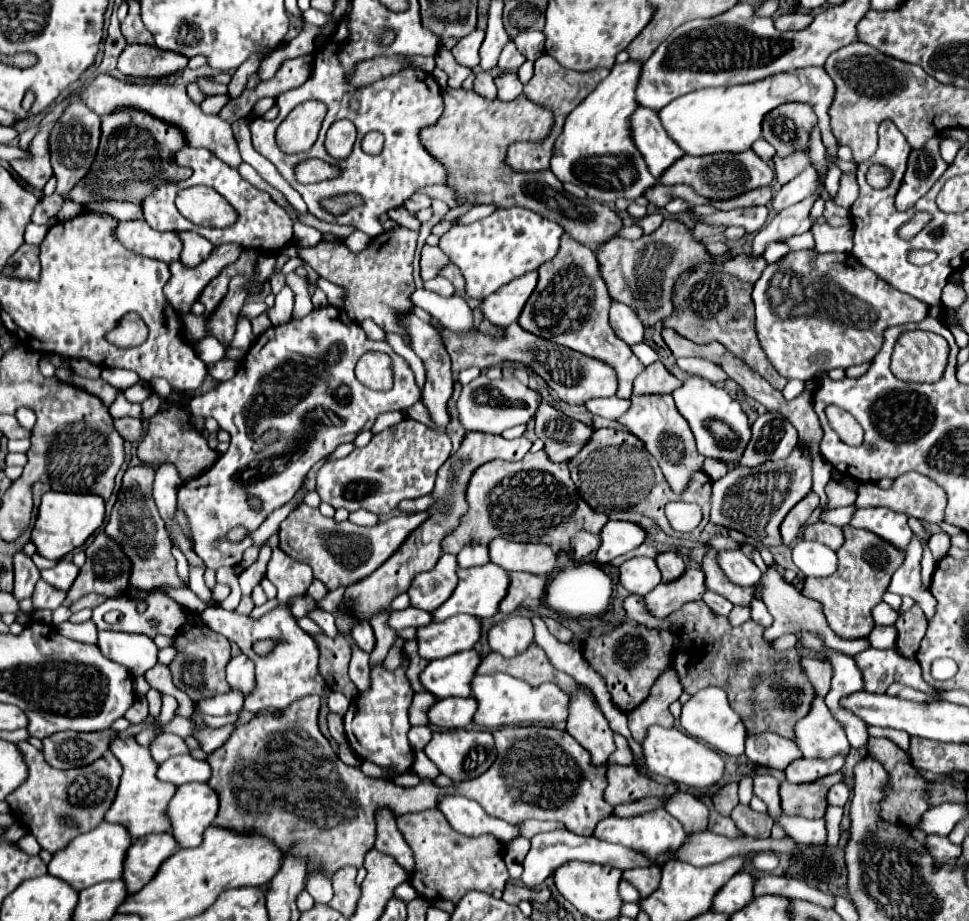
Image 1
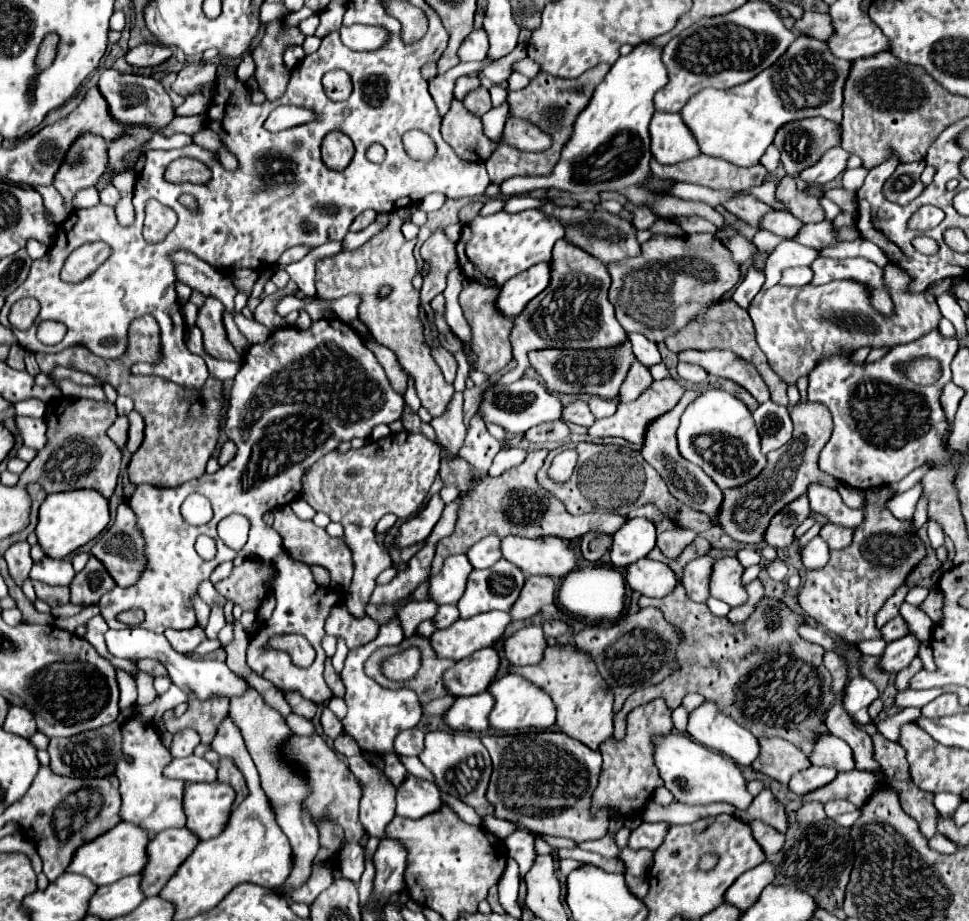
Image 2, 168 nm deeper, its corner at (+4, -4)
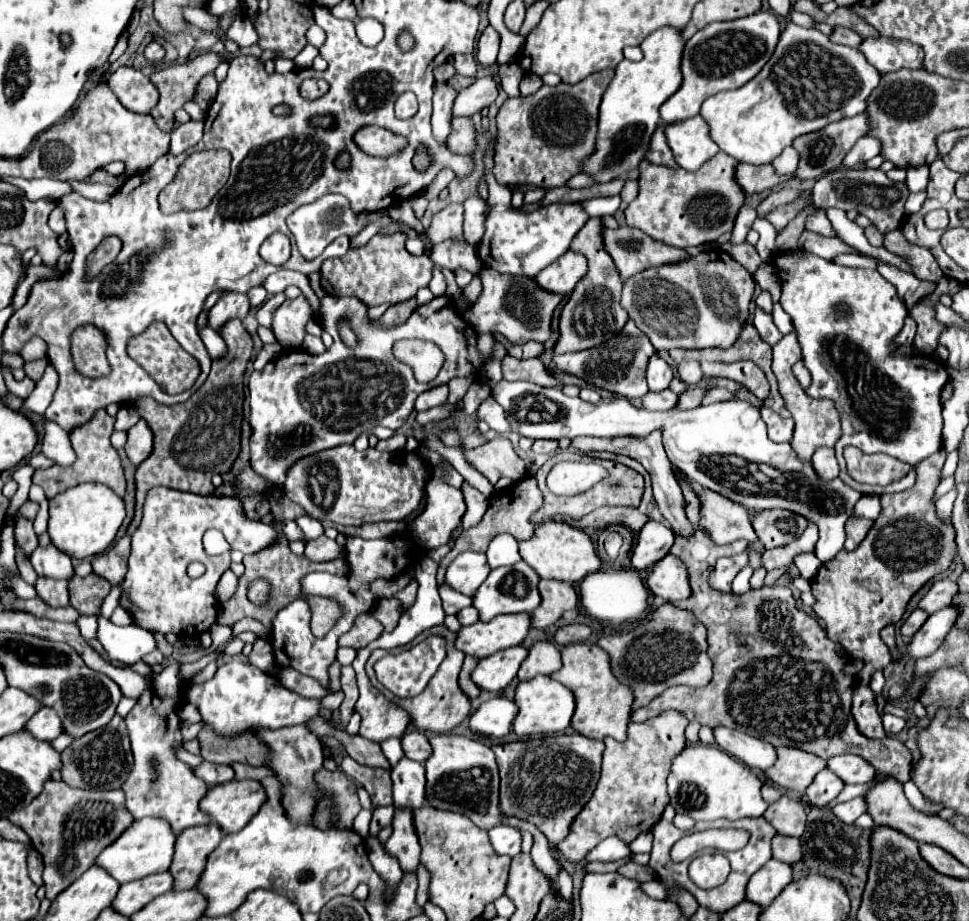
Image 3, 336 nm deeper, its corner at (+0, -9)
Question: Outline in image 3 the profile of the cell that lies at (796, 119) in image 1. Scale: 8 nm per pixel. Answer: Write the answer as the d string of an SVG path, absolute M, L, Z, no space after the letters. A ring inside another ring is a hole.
M860 113L856 117L848 117L848 119L840 119L836 123L830 123L826 129L818 131L818 133L808 133L808 135L798 137L794 141L794 147L800 153L800 165L796 169L796 175L800 179L818 179L824 173L838 169L838 165L842 165L842 157L846 157L846 153L854 147L854 143L860 137L864 137L870 129L872 129L870 117L866 113Z

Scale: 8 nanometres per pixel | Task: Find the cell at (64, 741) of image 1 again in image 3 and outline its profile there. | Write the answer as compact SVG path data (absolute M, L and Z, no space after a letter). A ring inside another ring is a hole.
M114 715L114 719L110 721L110 725L106 725L106 729L90 731L84 737L76 739L68 749L62 751L62 763L64 763L62 781L70 787L98 789L98 791L120 789L126 777L130 775L130 769L134 767L124 719L120 715Z

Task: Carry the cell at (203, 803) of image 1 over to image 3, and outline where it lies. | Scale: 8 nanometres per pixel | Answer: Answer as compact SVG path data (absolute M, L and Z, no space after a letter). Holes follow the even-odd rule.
M232 779L228 783L210 787L200 807L226 833L236 833L248 825L264 801L266 791L260 781Z

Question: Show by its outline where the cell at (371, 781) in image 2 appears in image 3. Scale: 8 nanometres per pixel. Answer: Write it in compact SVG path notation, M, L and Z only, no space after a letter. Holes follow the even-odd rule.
M348 755L342 759L342 767L340 769L370 793L374 807L392 805L392 781L390 781L390 773L388 771L360 765Z

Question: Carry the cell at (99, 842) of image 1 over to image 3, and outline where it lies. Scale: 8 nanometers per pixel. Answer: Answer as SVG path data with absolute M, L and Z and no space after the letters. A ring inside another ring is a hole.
M146 817L134 821L118 841L114 841L110 847L106 847L100 857L96 859L96 865L102 865L118 883L128 883L134 879L142 879L152 873L168 871L174 855L174 843L178 833L170 829L168 821L162 821L160 817Z

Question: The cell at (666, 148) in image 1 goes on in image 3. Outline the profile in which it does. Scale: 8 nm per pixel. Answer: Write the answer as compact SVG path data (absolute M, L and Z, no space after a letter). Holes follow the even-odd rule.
M700 115L666 125L666 139L674 153L674 159L686 171L700 169L720 151L710 137L710 127Z

